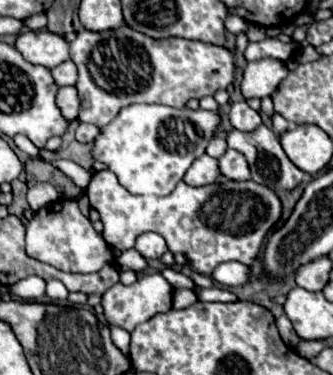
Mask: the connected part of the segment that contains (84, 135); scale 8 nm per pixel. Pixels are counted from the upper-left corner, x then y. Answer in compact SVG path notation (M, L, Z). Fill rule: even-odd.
M78 124L76 128L76 140L82 144L92 144L92 140L96 138L98 128L94 124Z

